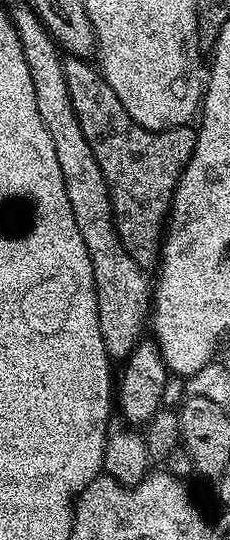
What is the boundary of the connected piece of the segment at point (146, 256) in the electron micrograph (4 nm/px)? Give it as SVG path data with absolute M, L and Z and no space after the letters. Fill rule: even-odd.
M67 57L64 61L64 76L68 80L68 96L72 96L76 120L80 120L80 132L84 132L84 140L88 140L88 148L92 148L92 156L96 156L96 164L100 164L100 172L104 172L104 180L110 189L116 232L128 256L132 256L138 266L157 267L164 241L164 227L168 221L170 204L174 201L174 189L178 186L182 169L194 155L198 131L190 124L173 126L170 130L149 130L136 124L136 120L128 116L124 104L120 104L116 92L112 92L101 73L85 58Z

